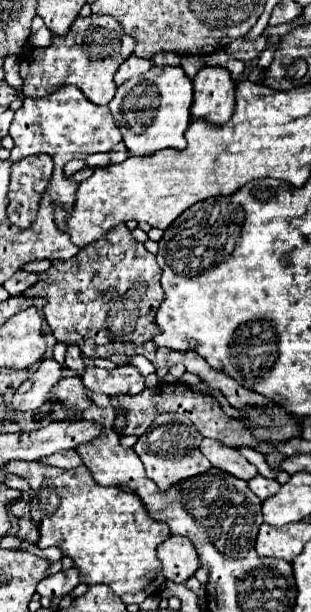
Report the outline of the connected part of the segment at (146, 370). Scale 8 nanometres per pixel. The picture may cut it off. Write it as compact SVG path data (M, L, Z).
M133 354L133 356L127 360L127 364L129 364L129 366L133 366L133 368L137 368L143 376L147 376L147 374L155 372L155 366L153 366L145 356L139 356L139 354Z

